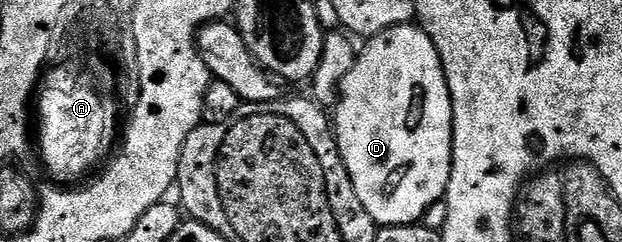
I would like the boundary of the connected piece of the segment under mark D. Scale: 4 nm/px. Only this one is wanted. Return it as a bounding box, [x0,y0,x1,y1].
[334,23,452,226]

